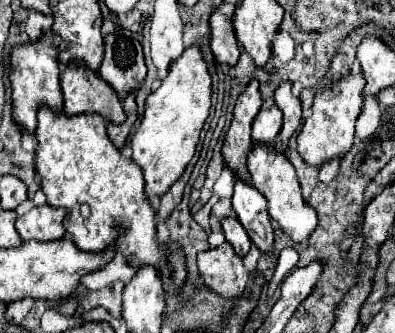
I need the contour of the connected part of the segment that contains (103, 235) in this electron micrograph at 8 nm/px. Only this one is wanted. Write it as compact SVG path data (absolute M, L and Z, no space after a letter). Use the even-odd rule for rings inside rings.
M41 106L35 128L35 172L41 178L41 190L49 206L67 210L63 226L81 250L97 252L115 246L135 268L145 264L159 266L155 210L145 198L143 172L113 146L105 126L107 120L99 114L65 116ZM83 204L89 206L87 218L81 214Z

